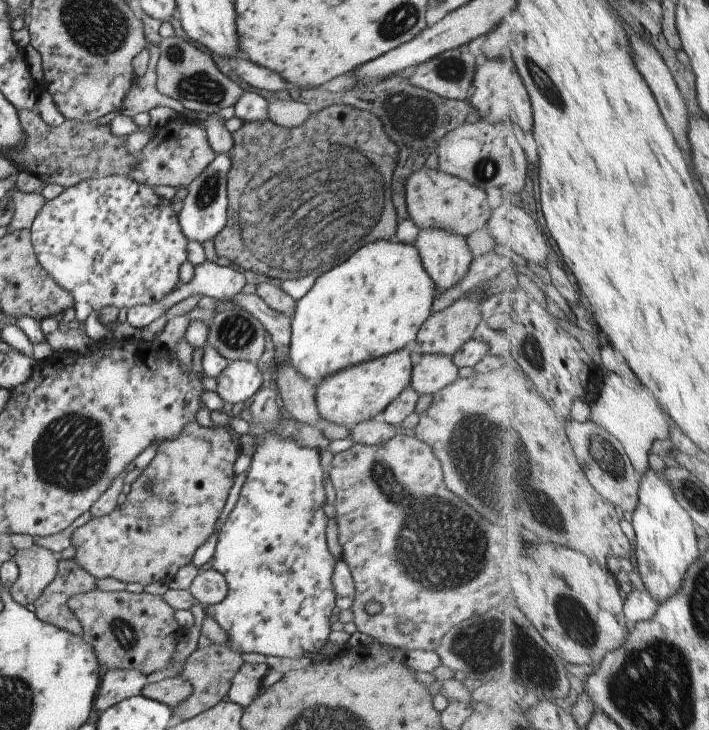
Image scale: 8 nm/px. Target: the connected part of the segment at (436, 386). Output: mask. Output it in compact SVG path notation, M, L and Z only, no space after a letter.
M423 354L414 359L409 385L418 395L435 396L445 386L453 384L457 367L451 357L441 354Z

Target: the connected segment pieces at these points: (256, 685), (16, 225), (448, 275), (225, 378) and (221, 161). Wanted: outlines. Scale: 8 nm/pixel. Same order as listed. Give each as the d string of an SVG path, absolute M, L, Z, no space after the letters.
M243 662L231 678L226 698L244 709L260 693L267 669L265 663Z
M10 192L8 201L13 206L13 216L7 224L7 233L13 230L28 229L39 210L45 206L41 193Z
M435 228L421 230L413 246L434 287L442 291L463 278L474 254L467 246L466 238Z
M233 360L227 362L219 376L215 376L217 395L229 404L248 402L261 387L263 375L254 362Z
M214 154L213 160L207 164L205 170L187 186L186 196L177 212L177 222L184 237L191 242L207 242L225 226L227 218L226 182L232 167L232 160L228 154Z

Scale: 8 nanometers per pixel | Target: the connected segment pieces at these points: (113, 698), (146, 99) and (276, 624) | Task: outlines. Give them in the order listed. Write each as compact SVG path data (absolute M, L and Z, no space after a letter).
M137 668L131 670L108 670L101 673L99 686L93 698L93 706L103 712L120 700L139 695L145 684L146 675Z
M148 41L144 42L144 47L149 52L145 72L143 76L134 79L129 92L123 98L122 109L119 112L130 118L138 112L147 112L155 106L167 106L167 108L171 108L177 113L187 112L179 102L163 96L157 90L155 66L160 52L157 45Z
M265 432L261 436L261 442L254 448L250 456L250 466L245 472L243 484L239 490L239 496L233 510L227 514L227 520L223 522L219 535L217 536L214 552L211 556L211 569L219 572L225 579L227 594L219 604L213 606L203 606L204 614L213 618L227 636L227 644L231 649L242 652L257 652L263 656L285 656L285 658L299 658L308 655L314 650L319 650L329 636L329 616L335 606L335 594L333 594L333 584L331 584L331 574L335 560L329 554L327 542L325 542L325 526L327 526L327 517L321 511L321 506L325 503L325 492L321 480L324 477L324 470L319 463L318 451L313 448L299 448L299 444L293 438L279 438L277 434Z

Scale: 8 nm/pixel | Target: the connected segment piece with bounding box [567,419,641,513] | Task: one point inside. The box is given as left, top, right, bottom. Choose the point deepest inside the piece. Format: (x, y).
(609, 470)

